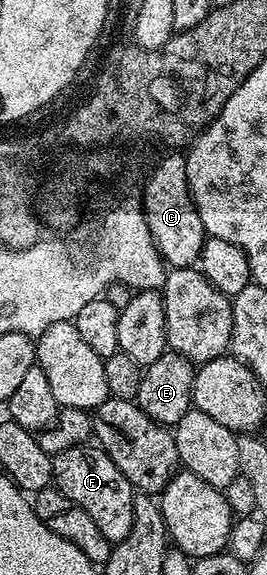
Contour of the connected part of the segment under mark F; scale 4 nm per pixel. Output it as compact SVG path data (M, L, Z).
M84 445L65 449L65 453L54 456L53 483L69 501L77 501L93 521L97 521L97 529L105 533L112 545L119 543L133 529L134 497L136 492L131 482L113 465L106 452L95 445Z

